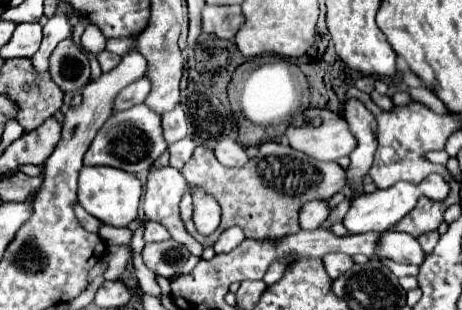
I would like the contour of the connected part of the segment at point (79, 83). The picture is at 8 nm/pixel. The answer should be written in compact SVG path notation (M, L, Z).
M63 40L49 58L49 72L53 82L63 92L79 92L91 76L87 56L73 44L73 40Z

